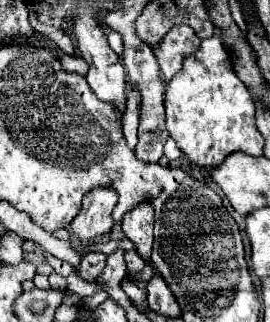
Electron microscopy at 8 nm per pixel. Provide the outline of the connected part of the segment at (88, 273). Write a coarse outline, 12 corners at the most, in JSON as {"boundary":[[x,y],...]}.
{"boundary":[[102,252],[82,256],[76,272],[82,280],[96,280],[106,266]]}

